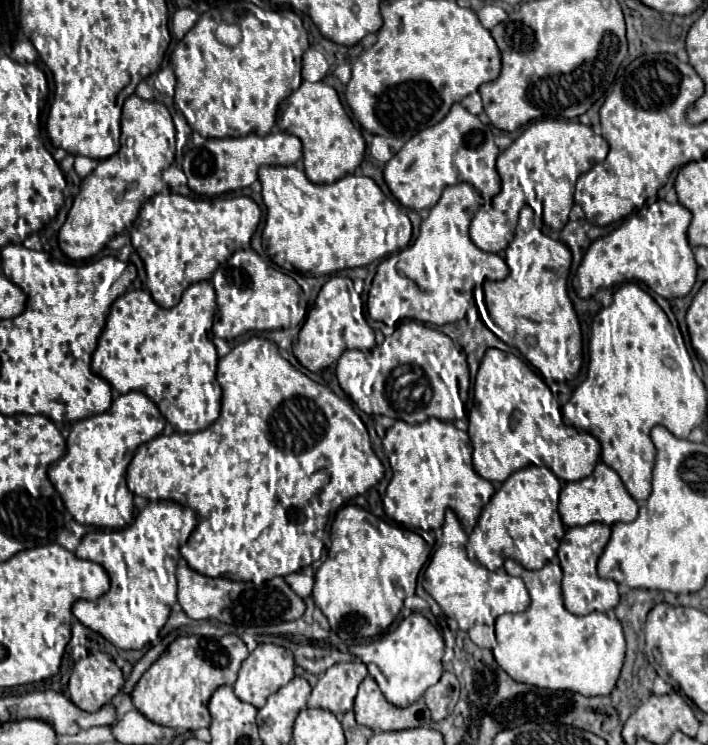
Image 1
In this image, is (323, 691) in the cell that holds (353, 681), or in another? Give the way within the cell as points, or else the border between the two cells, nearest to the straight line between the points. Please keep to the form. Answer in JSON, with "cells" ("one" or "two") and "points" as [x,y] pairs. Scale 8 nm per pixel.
{"cells":"one","points":[[351,683],[338,681]]}

